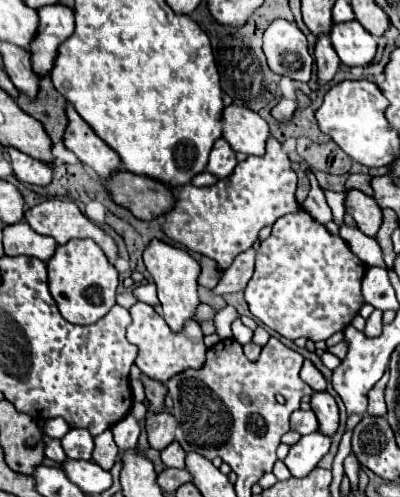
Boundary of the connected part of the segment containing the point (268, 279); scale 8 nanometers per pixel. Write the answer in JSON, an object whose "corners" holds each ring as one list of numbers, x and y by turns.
{"corners":[[306,211,284,215,256,251,256,269,246,287,246,301,256,319,286,339,328,339,358,315,364,299,360,283,366,271,340,235,332,235]]}

